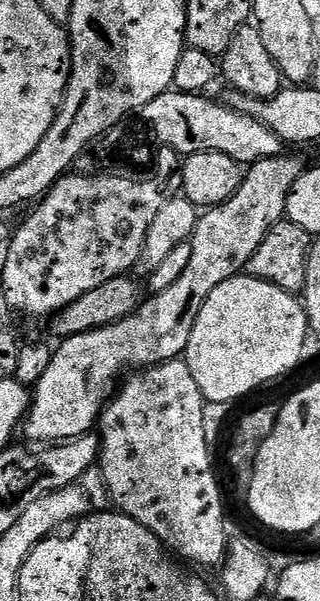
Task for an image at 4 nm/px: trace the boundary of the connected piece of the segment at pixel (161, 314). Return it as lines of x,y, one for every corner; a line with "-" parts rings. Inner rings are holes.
286,157
261,158
259,162
253,163
243,173
241,181
235,186
234,193
229,198
218,203
217,206
203,209
199,213
198,222
195,223
194,231
190,233
188,239
191,246
188,266
168,288
153,291
147,302
146,299
139,301
138,307
132,313
112,324
88,332
73,334
71,338
61,339
57,343
58,350
56,346
56,349
51,353
48,368
40,376
40,380
33,383
30,409
27,410
20,427
21,433
23,435
26,433
31,438
31,440
29,439
31,443
53,444
63,442
65,438
75,438
81,434
91,433
95,429
106,403
115,393
116,383
127,371
131,368
154,366
157,362
170,362
173,358
185,355
188,319
191,317
192,311
221,282
235,277
243,269
246,259
250,258
252,252
262,242
267,230
277,222
283,221
286,213
286,191
302,175
304,169
304,163
300,159

